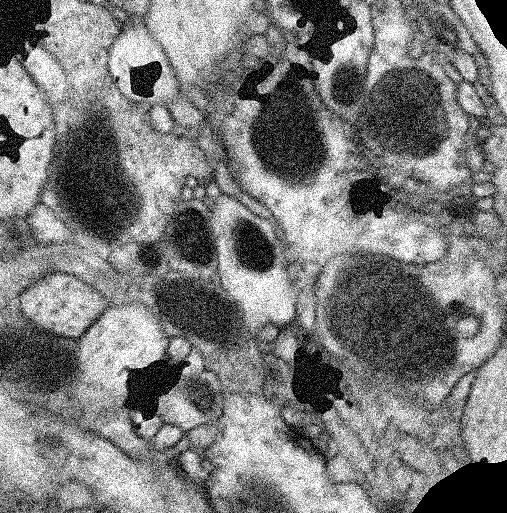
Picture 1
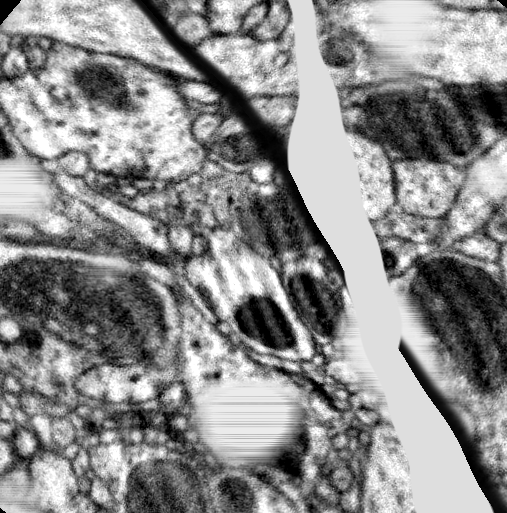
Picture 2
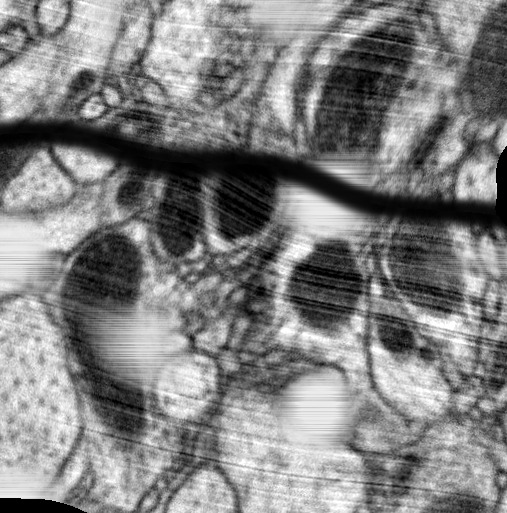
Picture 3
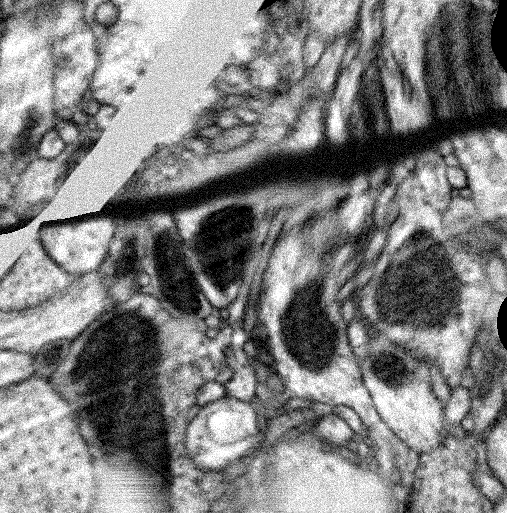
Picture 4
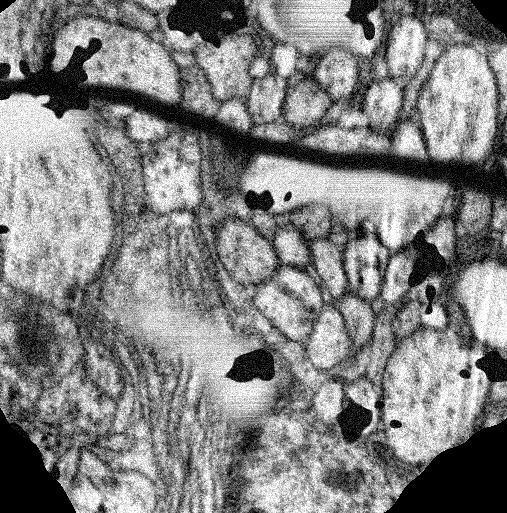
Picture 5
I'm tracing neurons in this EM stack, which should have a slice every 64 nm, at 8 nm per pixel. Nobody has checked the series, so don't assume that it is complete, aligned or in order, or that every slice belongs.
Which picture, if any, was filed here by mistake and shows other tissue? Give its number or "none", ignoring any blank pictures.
5

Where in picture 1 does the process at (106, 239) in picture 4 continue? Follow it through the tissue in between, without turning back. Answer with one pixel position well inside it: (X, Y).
(121, 349)

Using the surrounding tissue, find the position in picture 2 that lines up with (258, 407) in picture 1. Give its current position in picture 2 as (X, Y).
(174, 175)

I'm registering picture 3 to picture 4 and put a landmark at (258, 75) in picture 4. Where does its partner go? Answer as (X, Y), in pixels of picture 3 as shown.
(247, 13)

